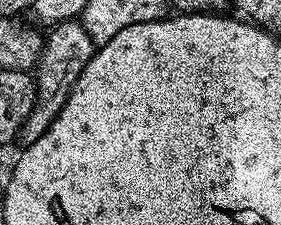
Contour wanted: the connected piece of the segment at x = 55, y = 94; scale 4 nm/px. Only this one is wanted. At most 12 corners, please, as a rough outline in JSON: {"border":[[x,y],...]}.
{"border":[[82,20],[50,26],[33,70],[33,111],[18,136],[37,143],[59,118],[96,48]]}

